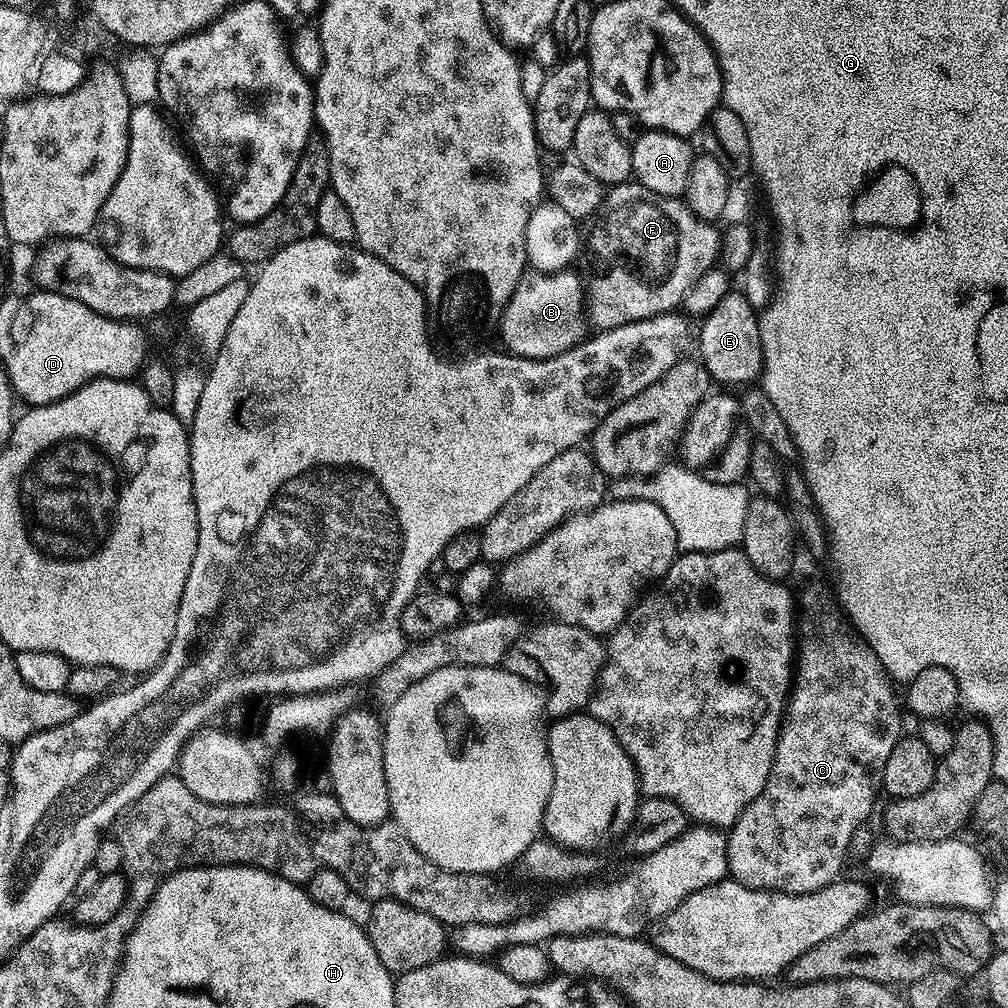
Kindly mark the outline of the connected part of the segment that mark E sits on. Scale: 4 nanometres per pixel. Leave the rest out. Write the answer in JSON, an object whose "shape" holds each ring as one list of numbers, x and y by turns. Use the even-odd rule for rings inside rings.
{"shape":[[729,290,726,298,703,317,700,328,698,359,713,381,720,384,749,385,764,370,764,351,760,337,758,309,739,290]]}

